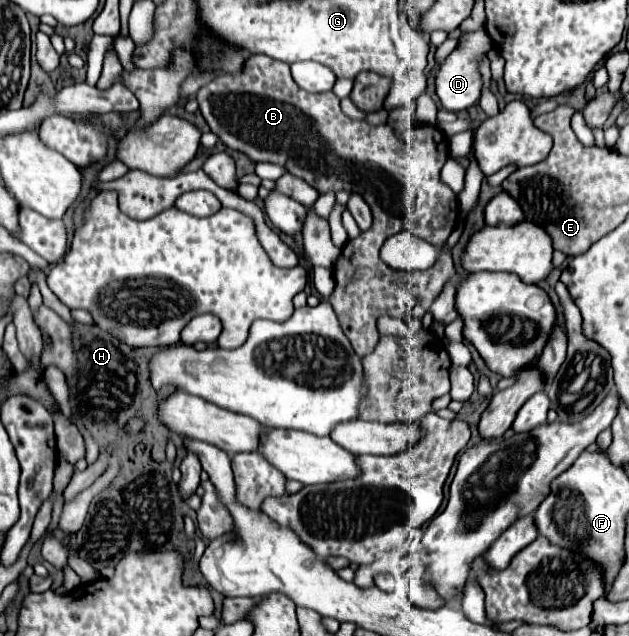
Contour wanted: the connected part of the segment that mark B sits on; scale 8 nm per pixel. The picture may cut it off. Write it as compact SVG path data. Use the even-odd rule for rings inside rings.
M252 55L246 59L246 67L238 75L220 75L218 79L210 81L204 85L198 93L198 105L202 111L202 117L210 125L212 133L218 135L218 139L244 155L248 155L252 161L270 161L278 163L288 169L288 173L304 179L312 187L316 187L320 193L326 191L340 191L348 189L352 193L360 193L366 203L372 209L372 227L368 231L362 231L356 239L350 239L334 263L334 291L330 295L330 305L334 307L340 327L344 335L350 339L356 355L364 357L374 347L378 345L378 329L376 321L382 315L390 317L400 317L402 319L402 309L394 309L394 299L396 299L396 287L392 285L396 279L404 279L410 283L410 293L422 307L430 307L434 299L442 293L444 285L458 275L454 267L454 259L450 249L446 247L446 239L454 229L454 223L458 219L458 201L454 191L440 181L440 169L448 159L448 139L438 127L428 127L428 125L416 125L412 135L410 135L410 145L404 143L398 135L388 125L378 125L370 127L366 121L352 121L340 111L340 99L332 93L306 93L300 89L292 75L290 75L290 65L284 61L270 59L266 55ZM400 231L412 231L420 239L440 247L440 257L436 261L436 269L430 269L430 273L406 273L406 271L394 271L386 263L382 263L378 251L382 243L400 233Z

